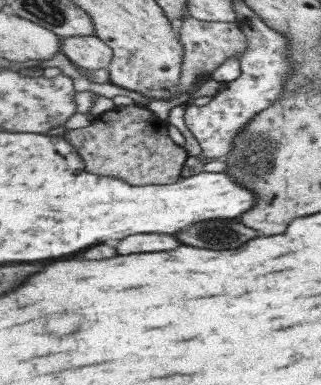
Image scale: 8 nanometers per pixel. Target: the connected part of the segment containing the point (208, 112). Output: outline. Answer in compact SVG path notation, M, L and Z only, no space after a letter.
M261 18L242 21L241 30L249 40L249 48L239 59L239 78L222 83L218 93L206 105L195 108L193 104L187 103L184 106L186 127L201 146L201 154L197 156L199 160L227 156L237 144L233 140L249 126L255 116L272 108L282 99L287 78L293 76L293 63L289 59L289 37L267 25Z

